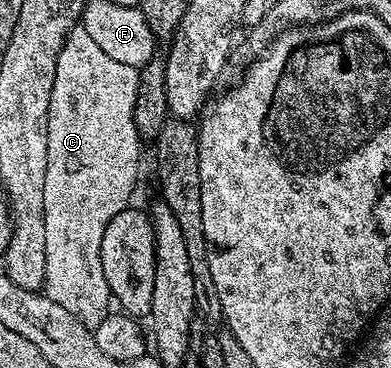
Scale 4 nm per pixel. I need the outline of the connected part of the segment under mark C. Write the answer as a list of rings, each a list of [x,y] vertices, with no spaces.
[[[76,26],[63,43],[61,57],[57,57],[57,73],[53,77],[53,91],[49,97],[49,125],[47,126],[49,157],[45,165],[45,277],[47,278],[45,293],[50,299],[57,301],[57,305],[69,309],[69,313],[73,313],[73,317],[77,317],[82,326],[92,329],[109,313],[107,303],[112,302],[111,290],[105,281],[105,273],[101,269],[101,237],[105,237],[105,229],[109,225],[109,221],[113,221],[113,217],[117,217],[117,213],[121,213],[127,208],[129,195],[135,184],[141,179],[138,169],[141,136],[135,128],[135,118],[133,117],[138,92],[139,71],[129,65],[121,65],[121,61],[113,61],[113,57],[109,57],[109,53],[102,51],[101,45],[97,45],[97,41],[93,41],[93,37],[89,37],[89,33],[83,26]]]

